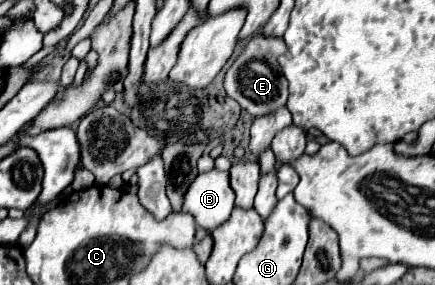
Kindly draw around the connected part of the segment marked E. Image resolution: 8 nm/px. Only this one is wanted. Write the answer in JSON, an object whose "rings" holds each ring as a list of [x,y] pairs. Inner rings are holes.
{"rings":[[[255,35],[255,37],[251,37],[247,41],[241,55],[237,55],[235,61],[227,67],[225,79],[223,79],[225,93],[231,99],[235,99],[241,105],[241,109],[245,109],[249,115],[261,117],[261,115],[273,113],[275,109],[279,109],[279,107],[283,107],[287,103],[287,97],[289,97],[287,85],[289,83],[281,75],[281,67],[277,63],[277,57],[281,53],[285,53],[285,51],[287,51],[287,47],[285,47],[283,39]]]}

